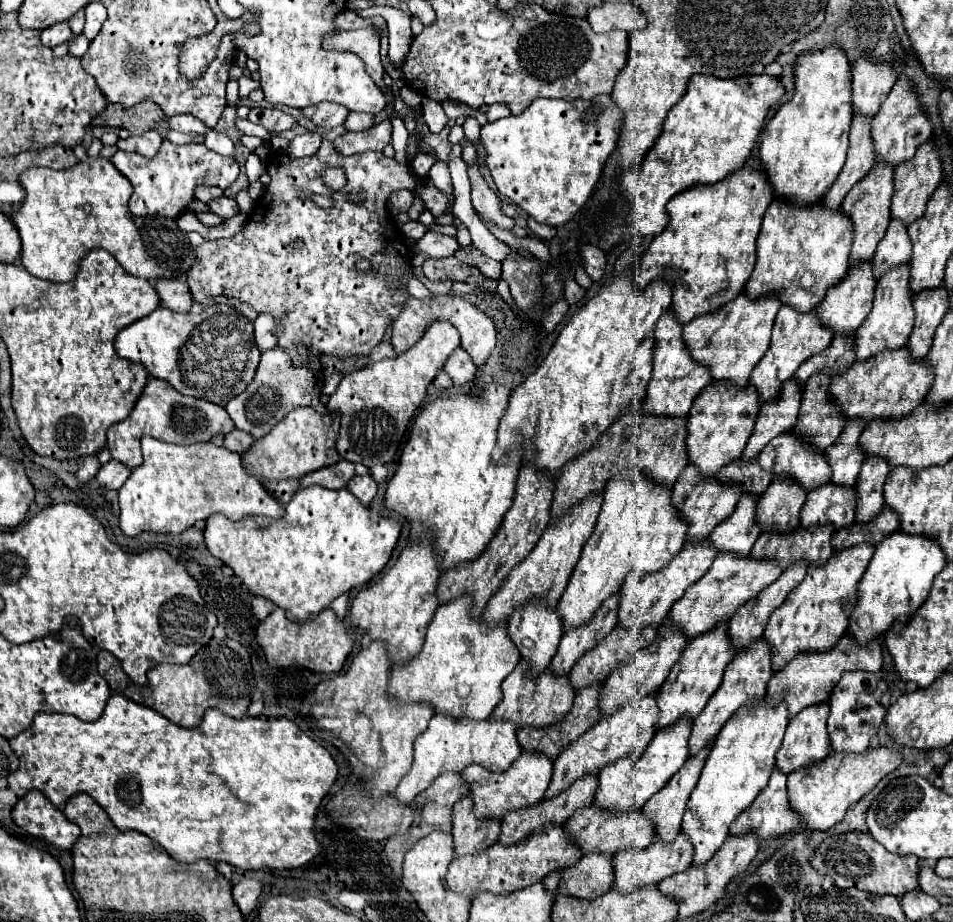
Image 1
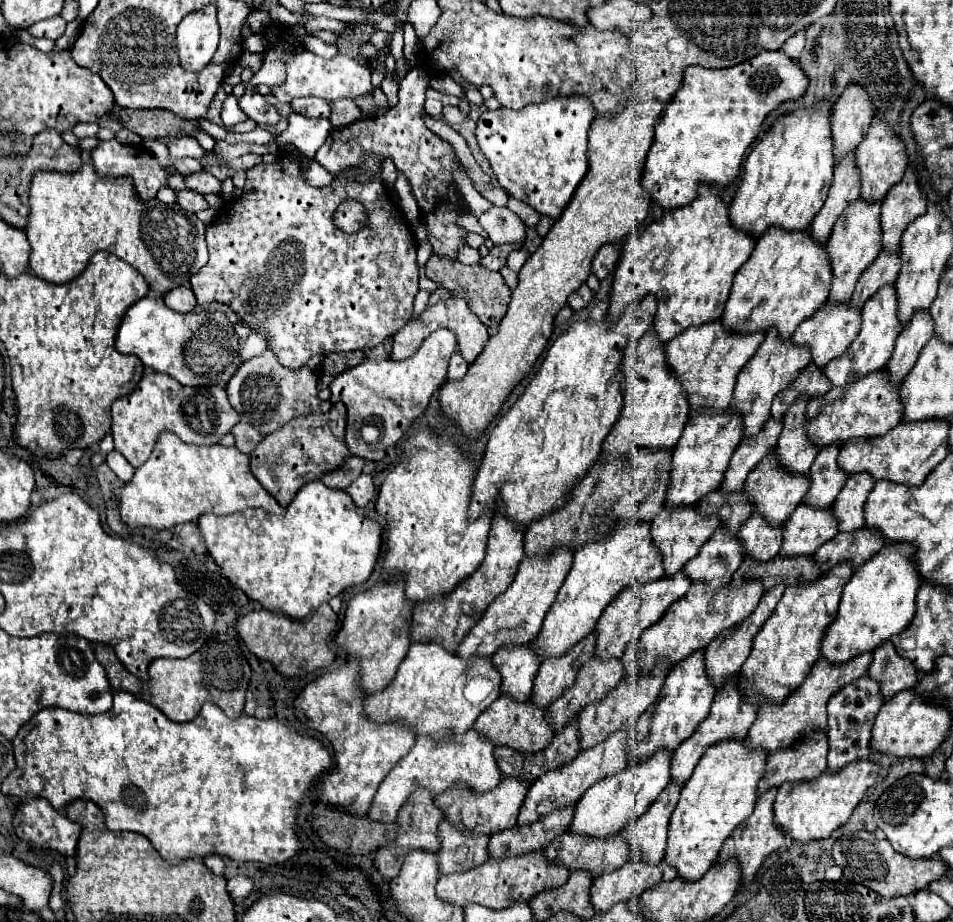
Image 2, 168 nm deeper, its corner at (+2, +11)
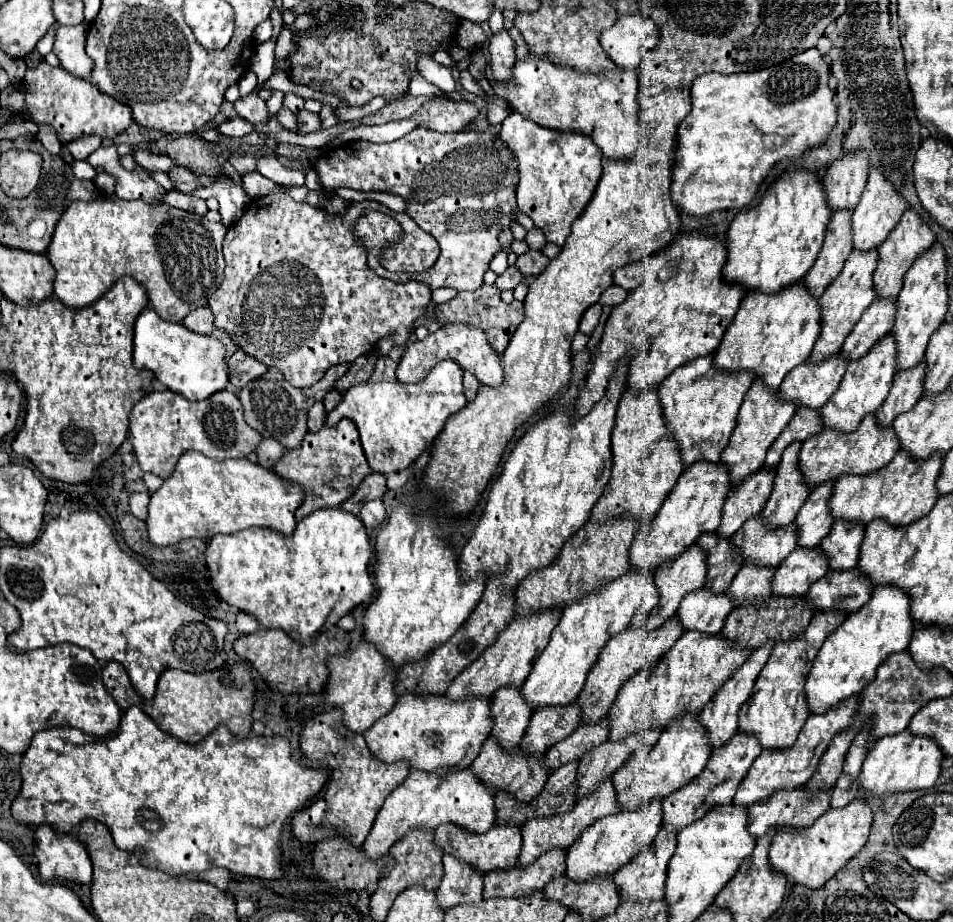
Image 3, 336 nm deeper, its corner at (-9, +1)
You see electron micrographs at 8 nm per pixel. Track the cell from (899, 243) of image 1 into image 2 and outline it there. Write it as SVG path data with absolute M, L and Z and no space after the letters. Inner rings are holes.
M881 250L879 258L875 258L875 262L871 262L871 266L867 266L867 270L863 270L863 274L859 276L851 302L855 306L863 306L881 286L895 282L897 274L899 274L899 252L887 254L887 250Z

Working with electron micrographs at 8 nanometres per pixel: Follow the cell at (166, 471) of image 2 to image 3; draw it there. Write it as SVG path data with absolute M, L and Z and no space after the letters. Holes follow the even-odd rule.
M184 452L174 474L150 496L148 534L156 546L170 546L186 538L210 540L214 534L232 534L250 526L272 528L290 536L296 528L294 512L302 504L302 488L282 480L272 470L250 460L210 460L200 452Z

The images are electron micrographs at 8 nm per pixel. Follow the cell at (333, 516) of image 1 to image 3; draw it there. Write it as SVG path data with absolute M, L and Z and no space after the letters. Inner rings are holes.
M324 508L324 510L312 512L310 516L306 516L296 526L296 530L292 534L292 540L290 540L290 536L282 536L282 534L270 530L270 528L248 528L248 530L240 530L240 532L234 532L234 534L216 534L208 542L208 548L206 548L206 566L208 566L208 572L210 572L210 586L218 594L218 598L224 600L226 604L230 604L230 606L246 612L246 614L252 614L260 622L260 626L264 626L264 628L280 628L280 630L284 630L288 636L292 636L300 644L310 644L310 642L302 642L302 638L314 638L322 630L334 626L354 606L372 600L372 596L374 596L374 584L370 580L370 570L368 570L370 562L372 562L372 548L370 548L370 540L368 540L364 524L354 514L350 514L350 512L342 510L342 508Z

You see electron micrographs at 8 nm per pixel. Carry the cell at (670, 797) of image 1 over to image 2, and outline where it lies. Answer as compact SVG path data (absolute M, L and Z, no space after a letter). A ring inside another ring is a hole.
M669 782L659 798L645 810L645 814L625 828L631 850L649 864L657 864L665 854L669 818L679 800L679 792L681 786L677 782Z

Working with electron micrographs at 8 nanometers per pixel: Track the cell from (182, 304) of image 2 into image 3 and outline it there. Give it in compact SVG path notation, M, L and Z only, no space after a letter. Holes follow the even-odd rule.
M204 306L204 308L192 310L192 312L184 318L182 324L184 324L188 330L196 332L196 334L212 334L212 330L214 330L214 316L212 316L210 308Z

